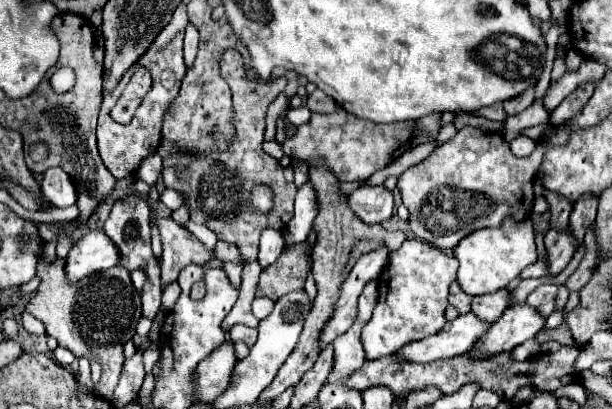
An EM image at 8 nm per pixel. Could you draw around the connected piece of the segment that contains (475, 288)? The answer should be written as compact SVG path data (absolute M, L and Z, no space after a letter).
M505 220L501 228L483 228L475 230L467 238L463 238L453 254L459 260L459 272L457 272L457 282L459 286L471 294L471 296L481 296L481 294L493 294L505 286L509 286L525 266L533 264L537 260L537 248L535 248L535 236L533 236L533 226L531 222L513 222Z

